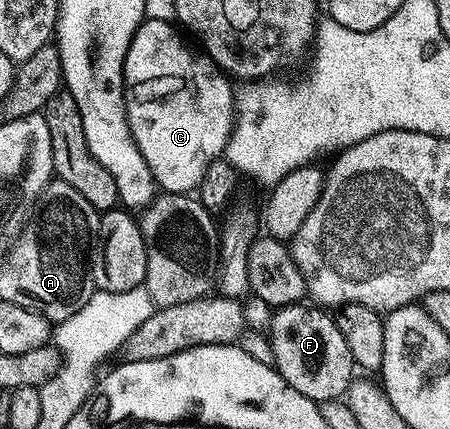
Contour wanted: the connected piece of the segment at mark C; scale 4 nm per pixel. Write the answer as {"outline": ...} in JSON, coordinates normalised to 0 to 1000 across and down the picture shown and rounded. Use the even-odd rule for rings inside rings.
{"outline":[[[324,44],[304,63],[304,77],[282,117],[278,138],[278,270],[287,280],[287,301],[300,340],[309,340],[309,359],[318,359],[342,420],[349,422],[351,441],[367,452],[420,452],[444,431],[447,417],[456,413],[458,385],[498,357],[522,277],[522,205],[520,198],[509,198],[511,179],[493,168],[462,128],[444,126],[447,131],[429,133],[427,117],[411,105],[409,89],[382,65],[384,61],[373,47]]]}

